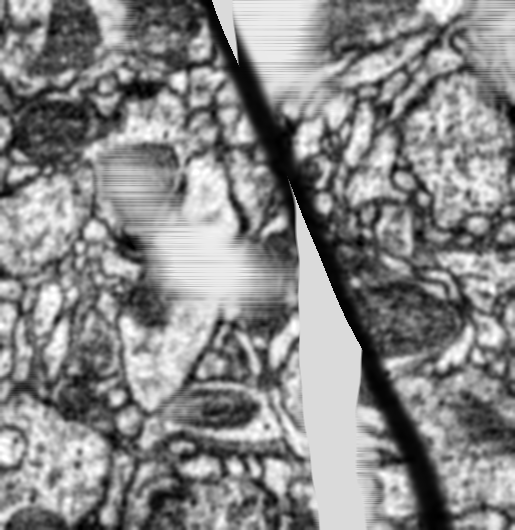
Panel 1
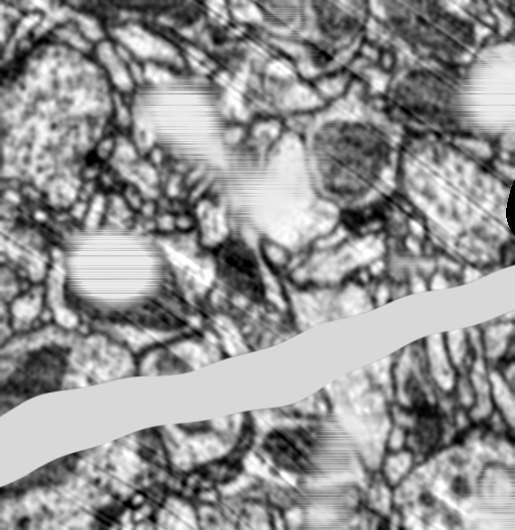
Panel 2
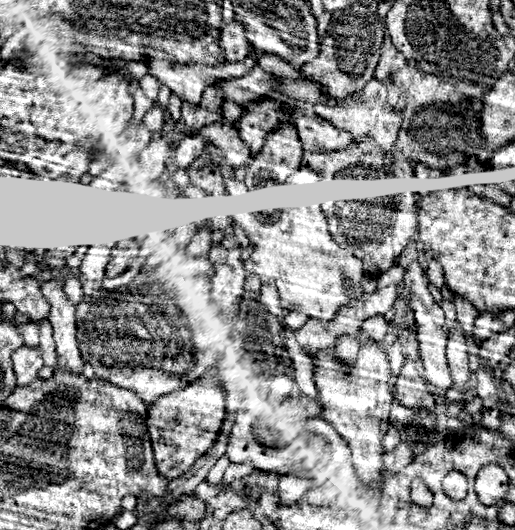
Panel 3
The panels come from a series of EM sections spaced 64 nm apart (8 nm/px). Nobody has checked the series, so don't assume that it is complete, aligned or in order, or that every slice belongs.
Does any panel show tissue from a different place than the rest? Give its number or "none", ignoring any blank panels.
none

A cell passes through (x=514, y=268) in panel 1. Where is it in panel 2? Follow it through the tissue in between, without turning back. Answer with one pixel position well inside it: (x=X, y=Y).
(x=24, y=245)

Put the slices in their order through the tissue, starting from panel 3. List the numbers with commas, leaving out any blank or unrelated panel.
3, 2, 1

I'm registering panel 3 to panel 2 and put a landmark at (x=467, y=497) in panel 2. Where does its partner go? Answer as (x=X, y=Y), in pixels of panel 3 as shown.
(x=461, y=494)

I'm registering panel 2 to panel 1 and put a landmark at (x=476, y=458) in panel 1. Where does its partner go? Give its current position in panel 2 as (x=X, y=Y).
(x=55, y=480)

